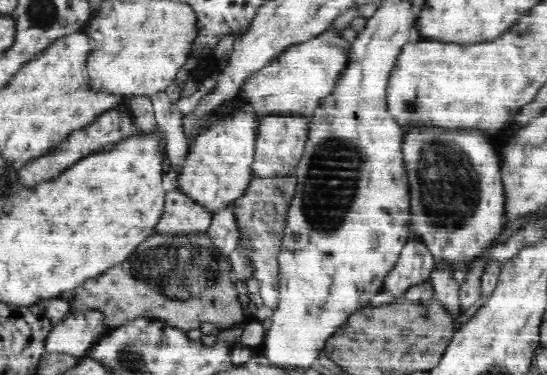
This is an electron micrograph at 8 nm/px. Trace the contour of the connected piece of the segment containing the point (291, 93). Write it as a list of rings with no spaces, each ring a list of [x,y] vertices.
[[[329,27],[315,38],[289,47],[272,65],[247,81],[237,101],[242,98],[252,101],[263,117],[281,113],[308,116],[324,98],[331,96],[348,67],[352,44],[341,36],[341,31]]]

